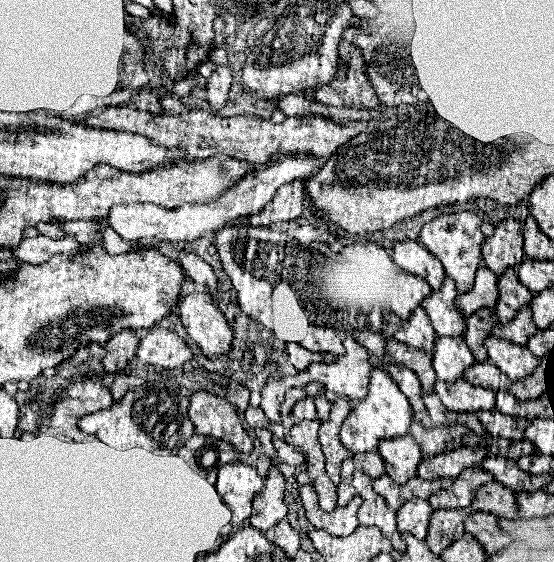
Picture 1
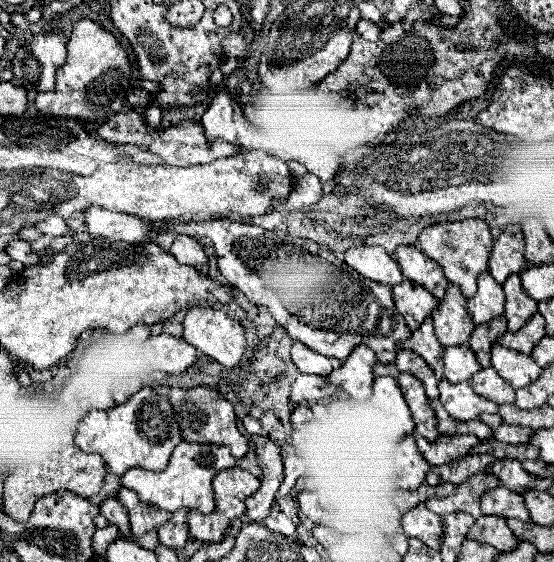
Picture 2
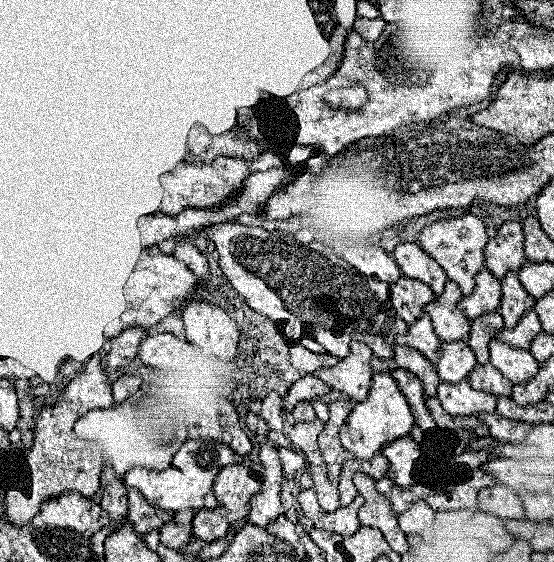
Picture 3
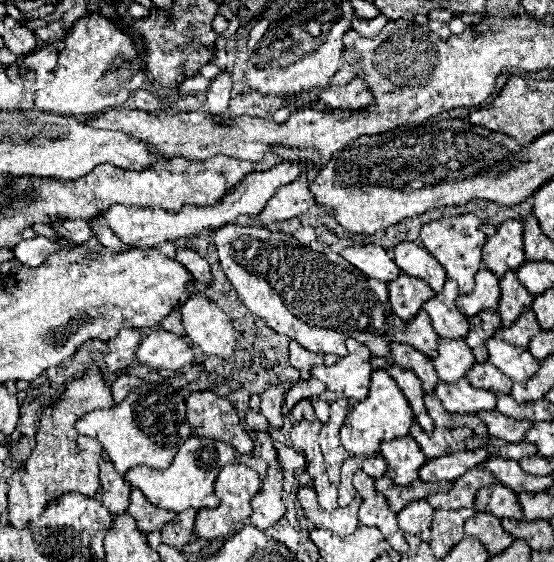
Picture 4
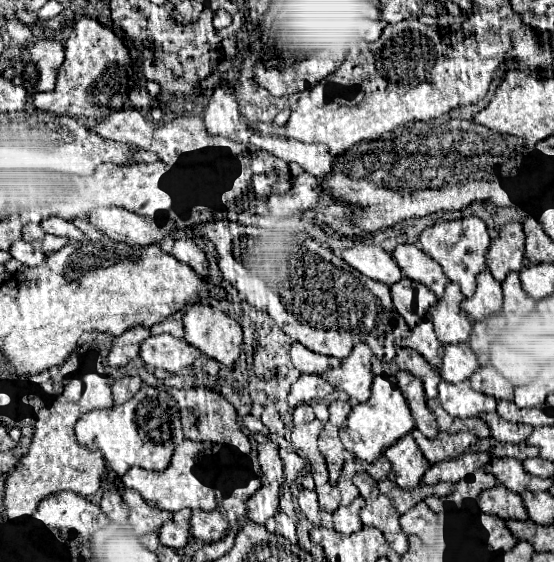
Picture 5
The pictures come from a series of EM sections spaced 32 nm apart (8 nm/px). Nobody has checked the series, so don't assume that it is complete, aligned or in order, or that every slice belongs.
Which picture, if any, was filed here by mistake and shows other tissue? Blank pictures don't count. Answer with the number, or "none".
none

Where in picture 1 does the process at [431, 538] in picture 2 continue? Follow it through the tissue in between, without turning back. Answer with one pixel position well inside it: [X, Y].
[414, 518]

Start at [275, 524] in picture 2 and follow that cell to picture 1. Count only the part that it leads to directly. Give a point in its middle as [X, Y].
[285, 536]

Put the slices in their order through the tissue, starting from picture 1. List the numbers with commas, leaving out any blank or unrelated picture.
1, 4, 3, 5, 2

